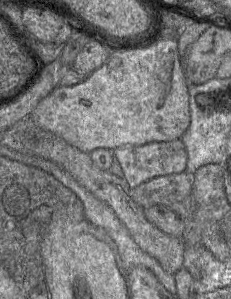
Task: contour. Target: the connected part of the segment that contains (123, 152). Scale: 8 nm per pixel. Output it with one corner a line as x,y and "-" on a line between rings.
180,139
119,147
113,155
130,189
157,177
185,172
187,167
187,151

